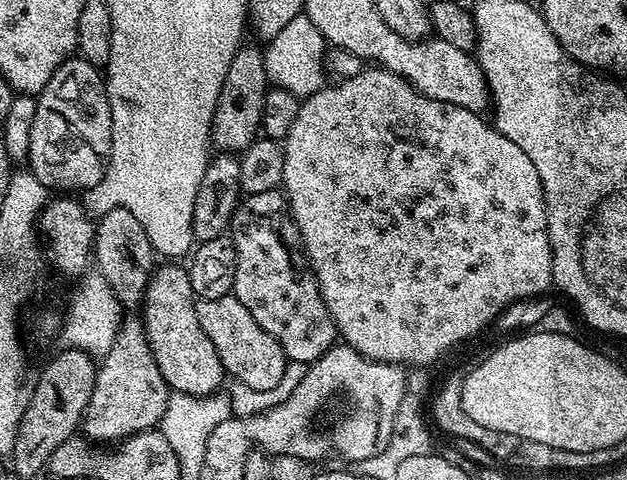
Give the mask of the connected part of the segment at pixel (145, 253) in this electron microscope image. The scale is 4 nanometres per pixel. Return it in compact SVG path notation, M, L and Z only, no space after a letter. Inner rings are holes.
M117 206L99 215L95 223L92 258L97 273L109 284L121 305L136 306L141 303L147 280L154 270L152 256L154 257L154 249L148 240L148 234L132 212Z

